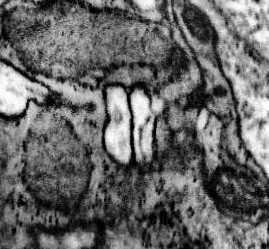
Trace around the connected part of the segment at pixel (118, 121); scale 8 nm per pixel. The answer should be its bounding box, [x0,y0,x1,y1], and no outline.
[105,85,133,169]

